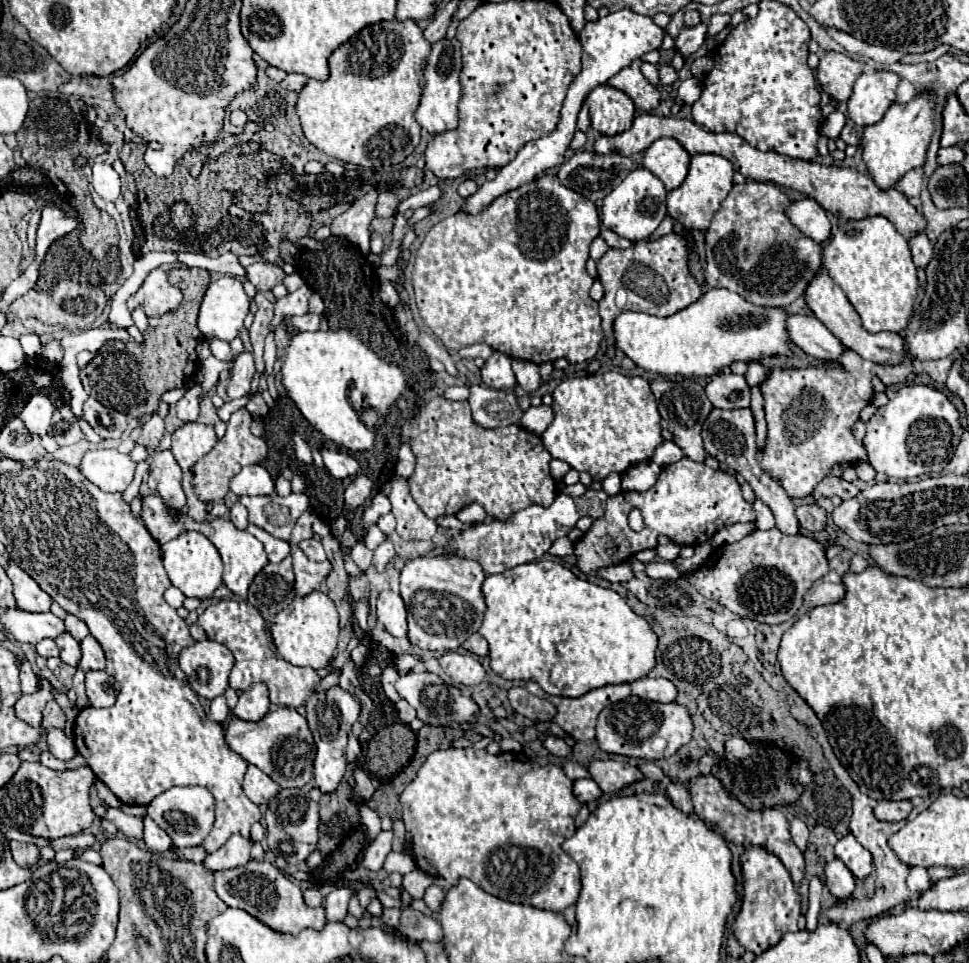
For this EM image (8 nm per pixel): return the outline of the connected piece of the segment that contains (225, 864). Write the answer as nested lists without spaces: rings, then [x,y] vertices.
[[[232,835],[218,851],[204,857],[202,865],[206,871],[226,871],[234,867],[242,867],[250,861],[250,847],[252,843],[242,835]]]

